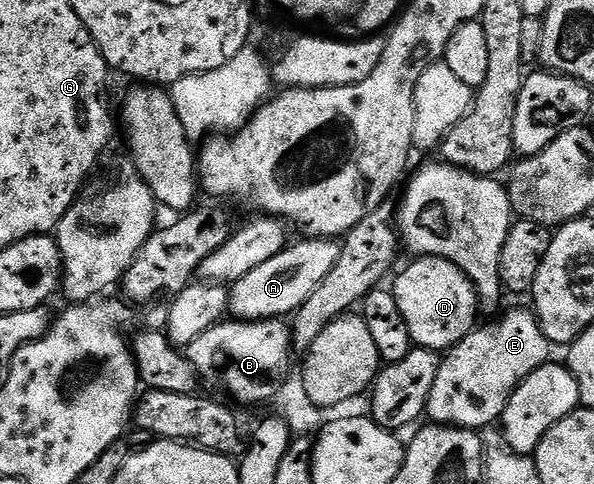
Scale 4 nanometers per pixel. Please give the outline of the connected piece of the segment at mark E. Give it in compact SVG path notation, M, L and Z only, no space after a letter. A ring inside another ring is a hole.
M531 309L508 310L497 322L489 326L477 325L472 333L443 355L438 376L434 376L434 388L430 388L427 417L442 426L463 426L466 430L479 431L493 425L492 421L503 415L510 396L519 388L520 382L549 361L548 337L542 332L540 322Z

